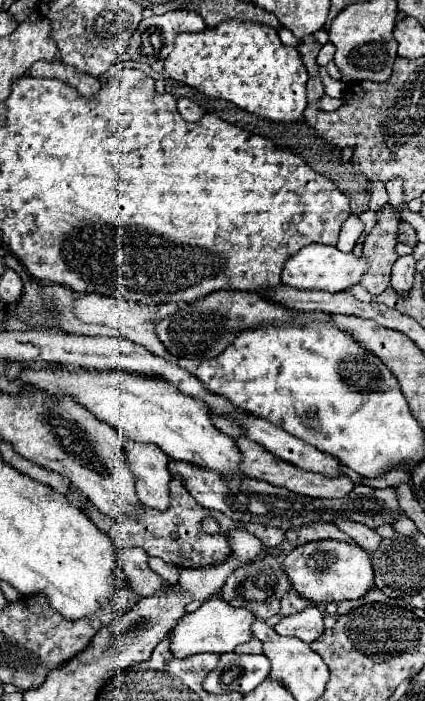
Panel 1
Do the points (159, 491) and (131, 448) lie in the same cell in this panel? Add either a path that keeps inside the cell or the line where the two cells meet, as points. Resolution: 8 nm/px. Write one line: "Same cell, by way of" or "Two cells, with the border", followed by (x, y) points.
Same cell, by way of (144, 472)

